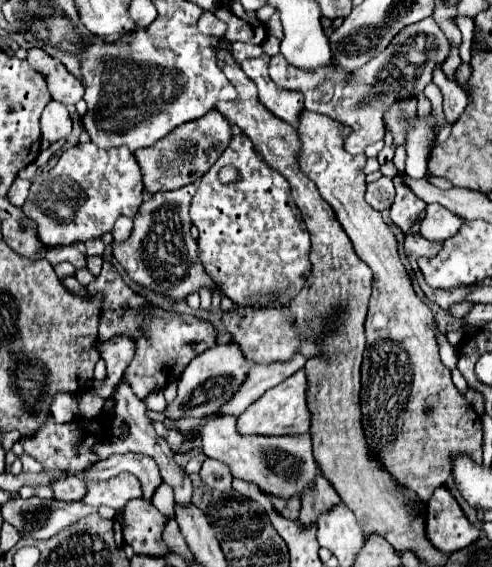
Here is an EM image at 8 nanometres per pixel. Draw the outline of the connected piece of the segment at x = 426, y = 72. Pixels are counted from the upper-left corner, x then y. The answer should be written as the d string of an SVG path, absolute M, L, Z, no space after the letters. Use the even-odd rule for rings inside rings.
M425 18L419 24L405 26L397 38L377 54L371 62L367 62L361 70L353 72L353 80L347 78L347 70L297 70L297 66L289 66L281 54L271 58L269 64L269 78L285 88L285 90L297 90L305 96L305 108L311 112L325 114L339 124L345 124L351 128L351 134L345 138L345 150L349 154L363 154L363 150L383 140L385 124L383 114L393 106L393 102L399 102L401 98L417 96L425 90L425 86L433 78L433 70L445 62L449 56L449 40L445 34L441 34L441 28L433 18ZM357 96L365 96L365 100L359 100Z

